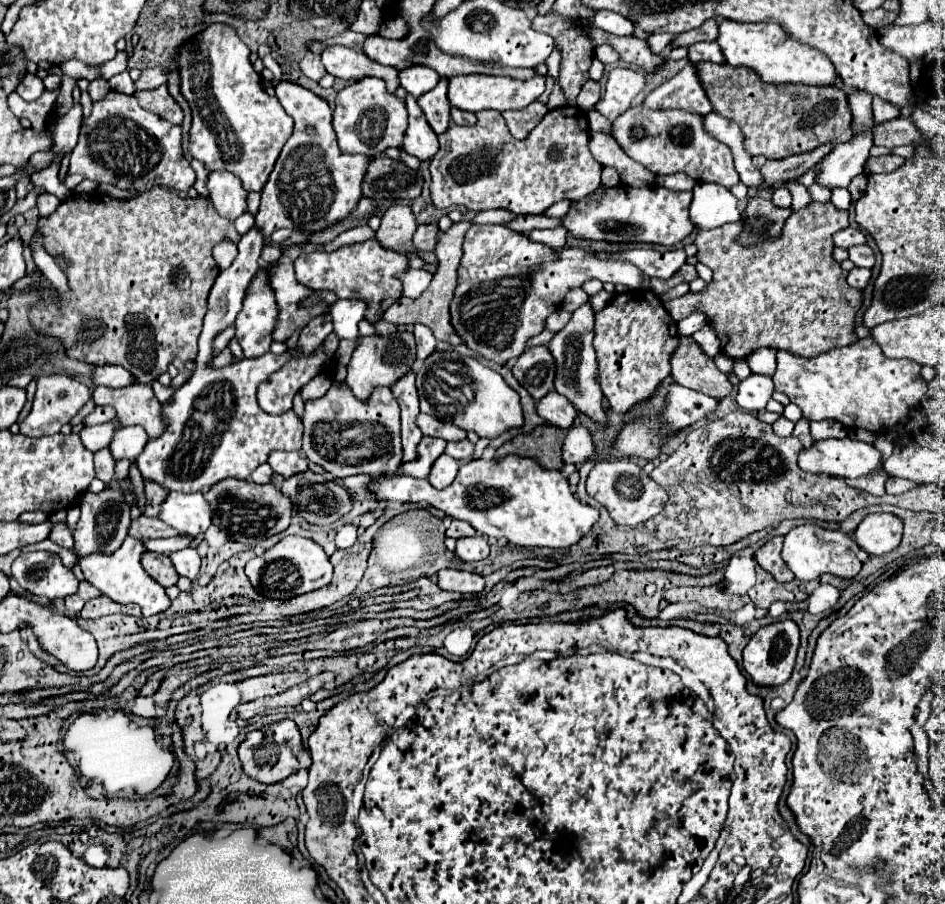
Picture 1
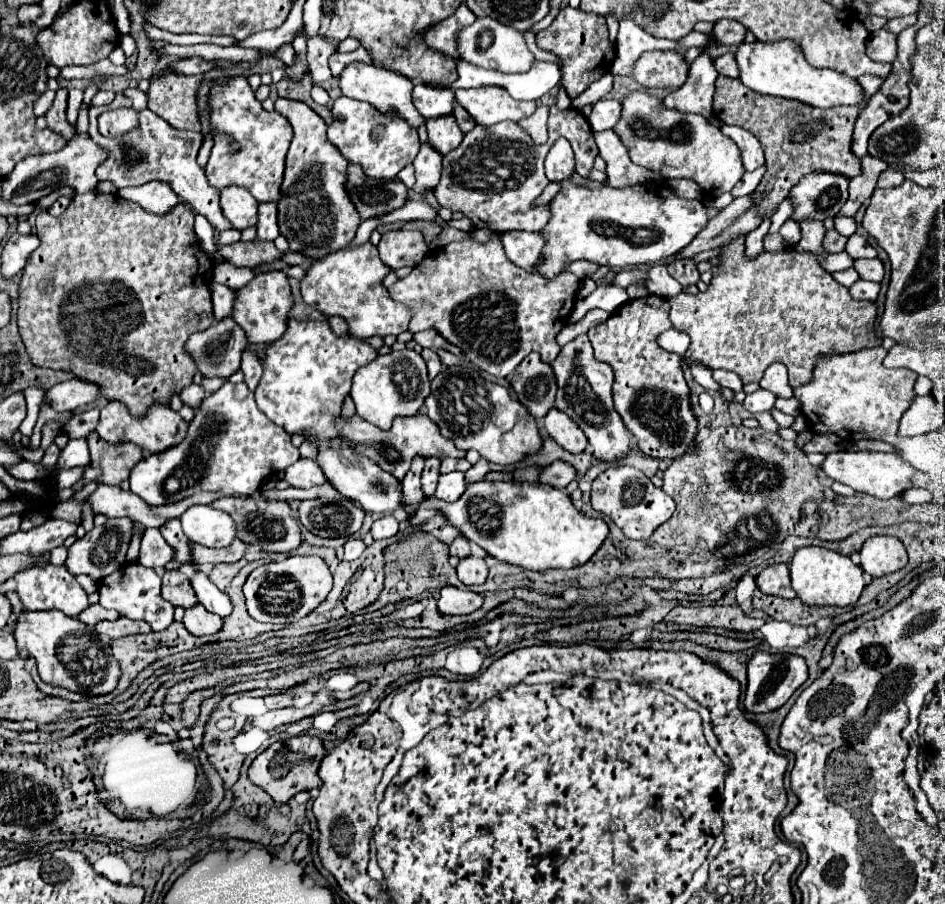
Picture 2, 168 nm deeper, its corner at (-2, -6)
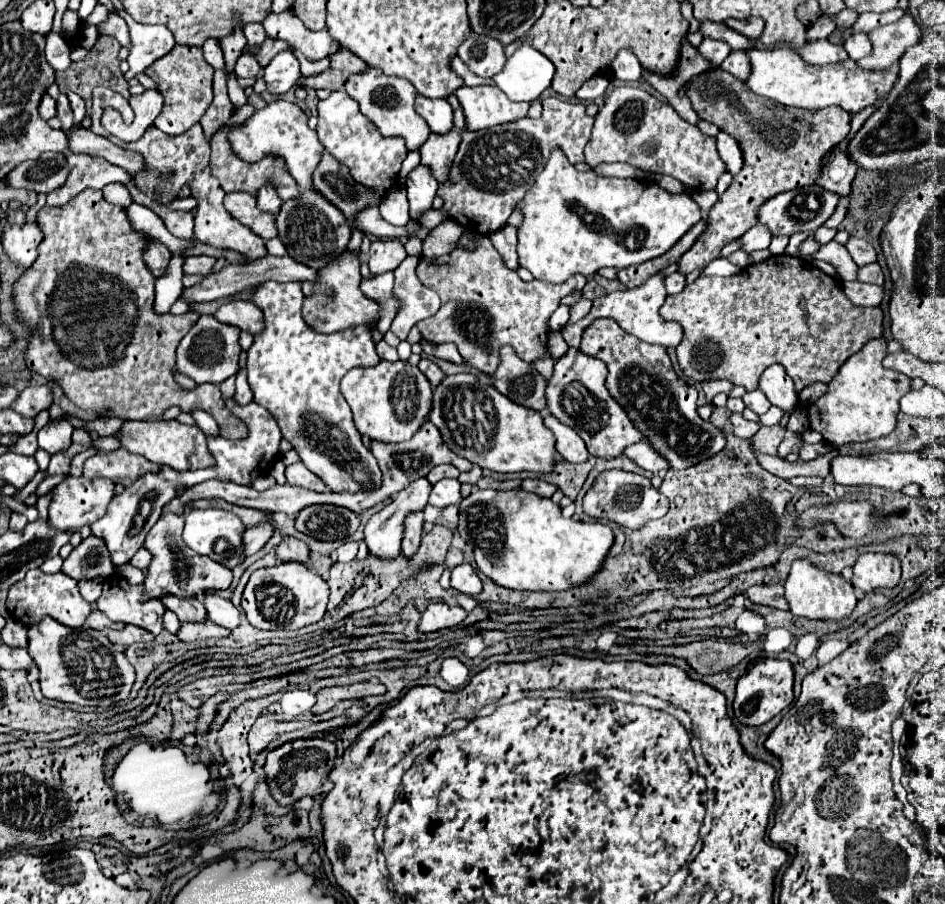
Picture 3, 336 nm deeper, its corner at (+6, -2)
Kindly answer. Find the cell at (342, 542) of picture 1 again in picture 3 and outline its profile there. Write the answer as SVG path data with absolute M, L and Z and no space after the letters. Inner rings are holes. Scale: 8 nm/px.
M344 542L338 550L336 550L336 558L338 562L350 562L356 558L358 552L358 544L356 542Z

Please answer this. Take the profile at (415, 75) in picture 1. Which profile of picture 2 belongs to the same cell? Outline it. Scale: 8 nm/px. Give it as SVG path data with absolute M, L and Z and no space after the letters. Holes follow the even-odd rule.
M426 84L414 86L414 106L424 118L442 118L450 116L454 108L454 90L434 88Z

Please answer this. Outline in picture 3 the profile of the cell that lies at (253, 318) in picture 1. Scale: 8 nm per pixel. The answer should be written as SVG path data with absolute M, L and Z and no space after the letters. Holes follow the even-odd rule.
M240 368L236 374L236 400L238 404L248 404L252 400L252 390L246 380L246 368Z

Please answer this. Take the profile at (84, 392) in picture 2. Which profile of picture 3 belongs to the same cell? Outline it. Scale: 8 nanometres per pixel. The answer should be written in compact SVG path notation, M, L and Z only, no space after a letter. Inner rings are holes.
M28 386L16 404L12 404L12 410L22 414L24 418L34 418L40 410L52 406L52 390L48 386Z

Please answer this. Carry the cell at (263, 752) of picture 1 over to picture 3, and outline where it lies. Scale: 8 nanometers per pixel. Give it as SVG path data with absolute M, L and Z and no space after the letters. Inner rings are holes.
M300 738L284 742L282 746L270 750L264 764L264 772L272 798L282 806L290 806L302 796L326 794L332 788L330 780L326 778L326 772L330 772L334 760L336 760L336 746L330 740L320 740L320 738Z

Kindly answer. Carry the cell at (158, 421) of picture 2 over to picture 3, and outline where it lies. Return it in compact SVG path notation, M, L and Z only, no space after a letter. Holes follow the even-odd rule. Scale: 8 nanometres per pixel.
M126 420L120 428L118 442L128 452L140 454L156 464L166 464L176 470L204 468L214 462L206 448L206 436L202 436L202 432L198 432L196 426L186 426L186 424L180 424L178 420L156 420L156 422Z

